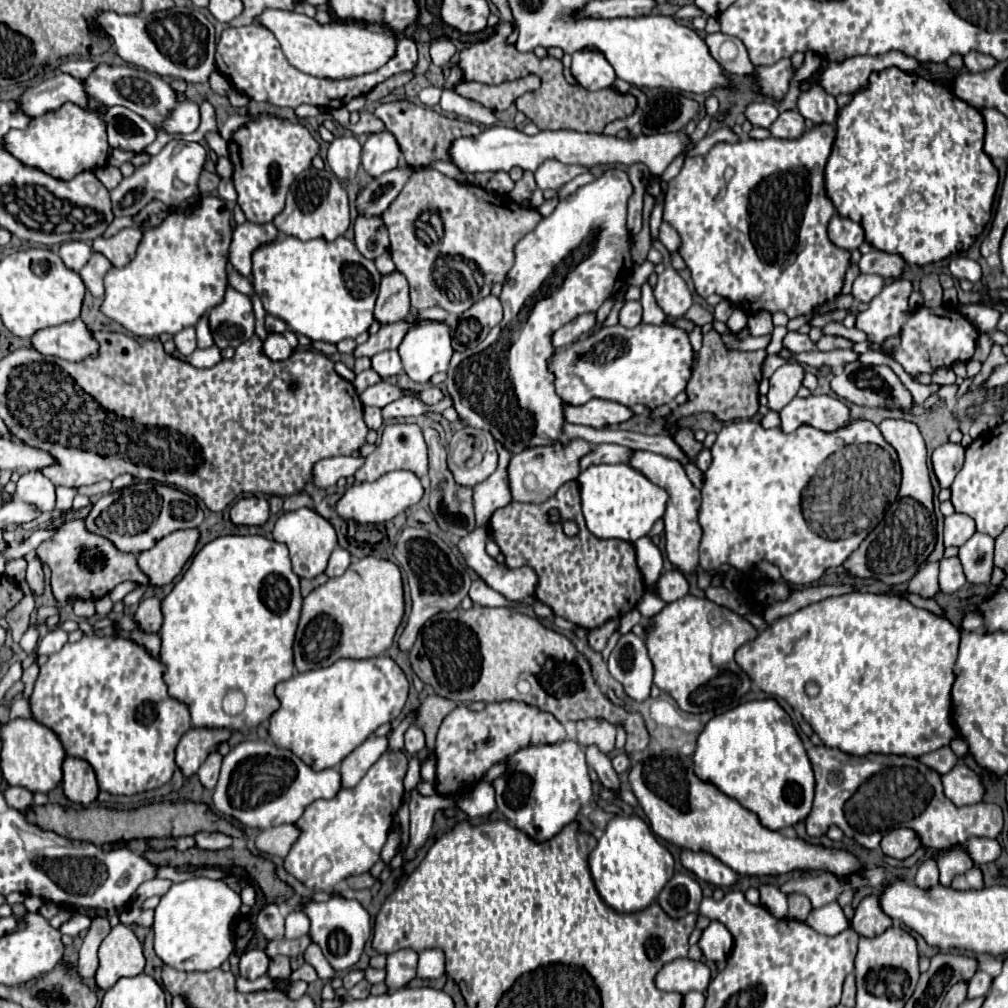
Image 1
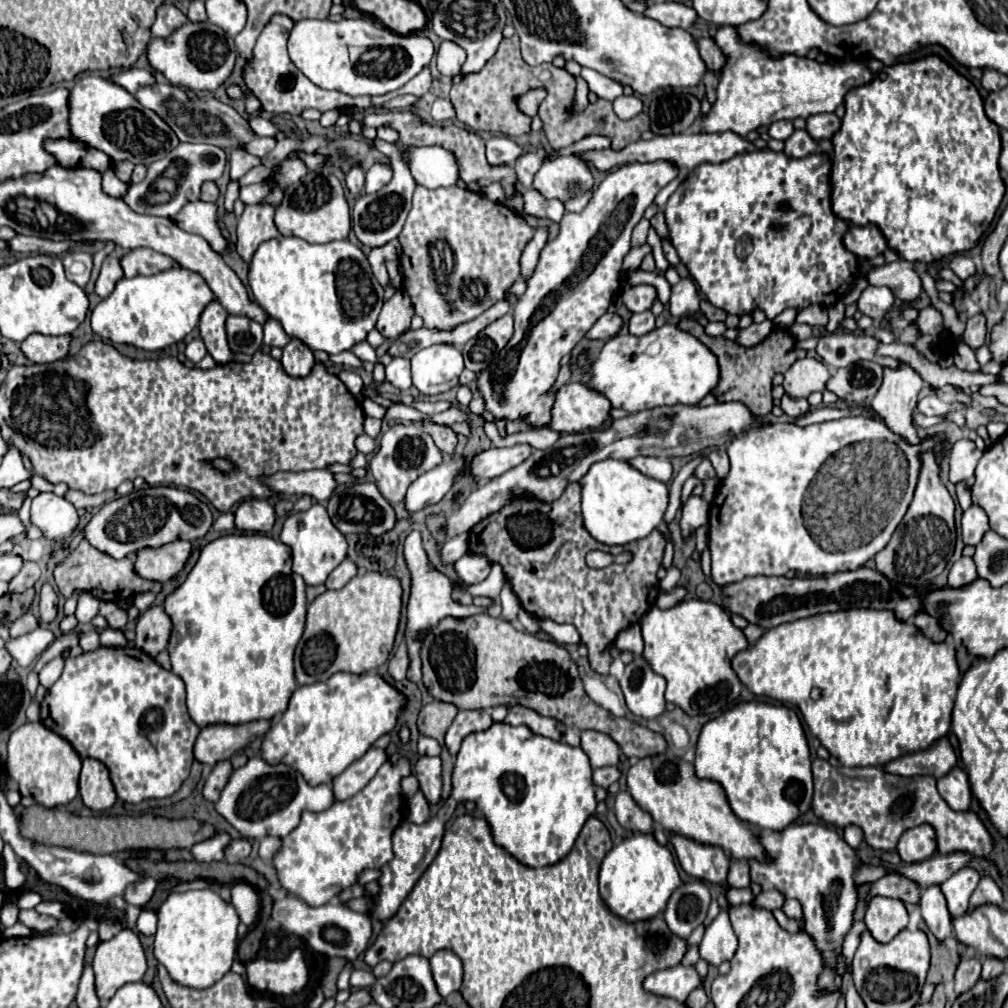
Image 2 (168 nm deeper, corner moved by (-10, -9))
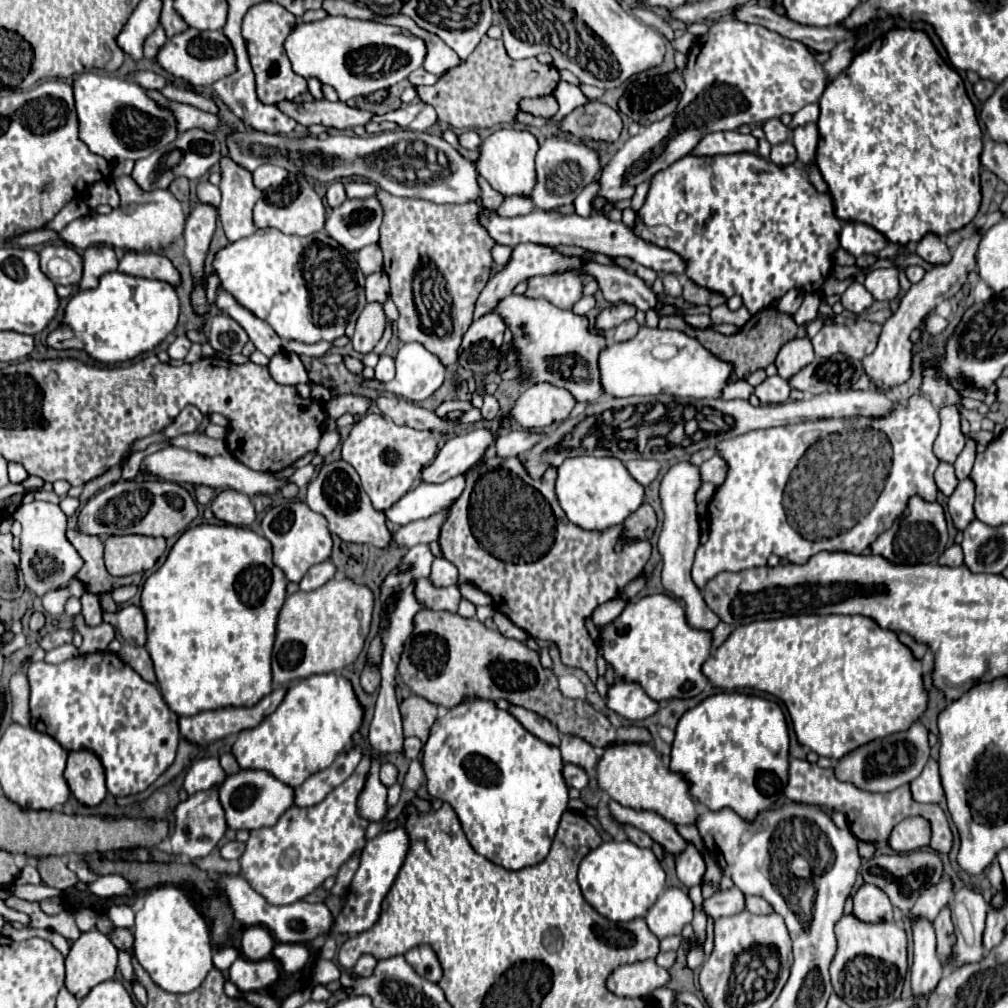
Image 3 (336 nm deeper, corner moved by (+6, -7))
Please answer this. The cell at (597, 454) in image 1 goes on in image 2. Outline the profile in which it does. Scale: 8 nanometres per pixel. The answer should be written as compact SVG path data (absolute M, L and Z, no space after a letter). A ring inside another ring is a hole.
M636 457L636 459L630 459L628 463L640 473L652 479L658 479L662 483L668 483L674 475L674 469L666 457Z

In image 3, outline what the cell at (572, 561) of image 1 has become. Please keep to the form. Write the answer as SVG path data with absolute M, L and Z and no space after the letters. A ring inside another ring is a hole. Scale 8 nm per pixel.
M494 455L492 459L480 463L476 469L470 469L464 473L466 477L466 487L462 491L462 495L454 501L454 505L450 505L448 509L448 519L444 521L442 529L440 529L440 547L442 547L442 557L446 557L450 563L454 563L458 567L458 585L462 583L472 583L474 587L478 587L480 591L488 593L492 597L492 605L496 611L504 613L508 619L512 619L518 627L522 627L524 631L528 631L530 637L534 639L546 639L546 641L554 641L560 649L560 655L562 655L562 663L568 665L568 667L580 667L588 673L590 681L596 683L598 679L598 673L596 673L596 657L598 657L598 651L596 651L596 643L594 639L590 637L586 625L584 625L584 619L590 617L594 613L594 609L610 599L614 599L618 595L618 591L630 583L632 579L636 579L640 573L642 573L642 567L646 565L648 557L650 557L650 543L648 541L636 541L636 543L628 543L624 545L624 549L620 553L614 551L614 545L622 533L622 529L618 525L614 527L608 527L606 531L586 531L586 529L580 529L578 525L572 525L566 517L564 517L564 511L560 509L558 505L558 499L556 499L556 493L554 493L554 483L556 483L556 469L554 467L548 467L546 473L540 477L540 479L534 479L528 475L526 469L518 469L518 465L524 465L524 461L520 457L508 457L508 459L502 459L498 455Z

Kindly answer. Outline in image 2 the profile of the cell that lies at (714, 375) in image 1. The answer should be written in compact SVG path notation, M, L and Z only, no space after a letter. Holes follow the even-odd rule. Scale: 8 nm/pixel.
M680 319L678 327L682 331L688 331L690 335L694 335L696 339L700 339L706 347L710 347L710 351L718 357L718 367L720 367L720 381L714 387L714 395L718 399L718 403L730 403L730 401L738 401L744 403L752 415L760 417L760 415L768 415L772 411L772 377L776 373L784 373L788 367L782 367L782 363L778 363L784 355L788 355L794 347L794 337L786 331L786 329L778 329L774 327L774 331L756 347L740 347L736 341L728 341L724 337L708 337L704 333L704 327L700 323L696 323L694 319Z

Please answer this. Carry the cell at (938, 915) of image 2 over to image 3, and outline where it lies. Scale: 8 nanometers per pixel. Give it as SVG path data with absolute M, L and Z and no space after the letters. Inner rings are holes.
M918 919L912 923L912 929L914 929L914 961L910 969L912 995L926 999L942 979L944 967L936 953L936 935L932 923Z

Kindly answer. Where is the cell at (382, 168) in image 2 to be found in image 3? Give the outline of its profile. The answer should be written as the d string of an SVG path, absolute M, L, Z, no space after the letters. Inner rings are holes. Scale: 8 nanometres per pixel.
M348 181L346 183L348 199L368 199L374 193L376 193L376 187L372 183L362 183L362 181Z

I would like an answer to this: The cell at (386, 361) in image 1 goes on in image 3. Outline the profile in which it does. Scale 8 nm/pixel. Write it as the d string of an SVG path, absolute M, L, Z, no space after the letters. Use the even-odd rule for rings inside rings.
M380 355L376 365L376 379L378 381L392 381L394 379L394 359L388 355Z

